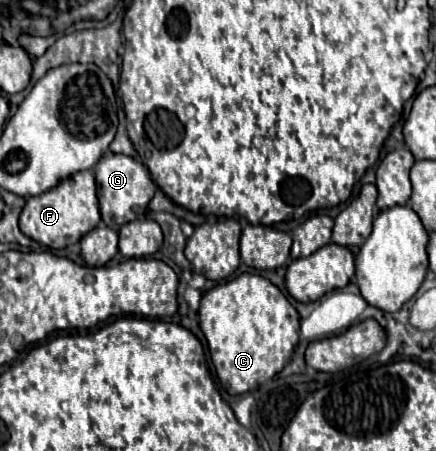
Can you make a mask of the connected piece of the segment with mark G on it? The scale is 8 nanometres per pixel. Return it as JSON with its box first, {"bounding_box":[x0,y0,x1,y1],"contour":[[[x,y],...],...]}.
{"bounding_box":[95,152,155,230],"contour":[[[107,152],[95,166],[95,180],[97,180],[97,198],[101,208],[101,220],[111,228],[119,230],[123,224],[137,220],[147,212],[149,200],[155,194],[155,184],[151,182],[149,170],[131,156]]]}

